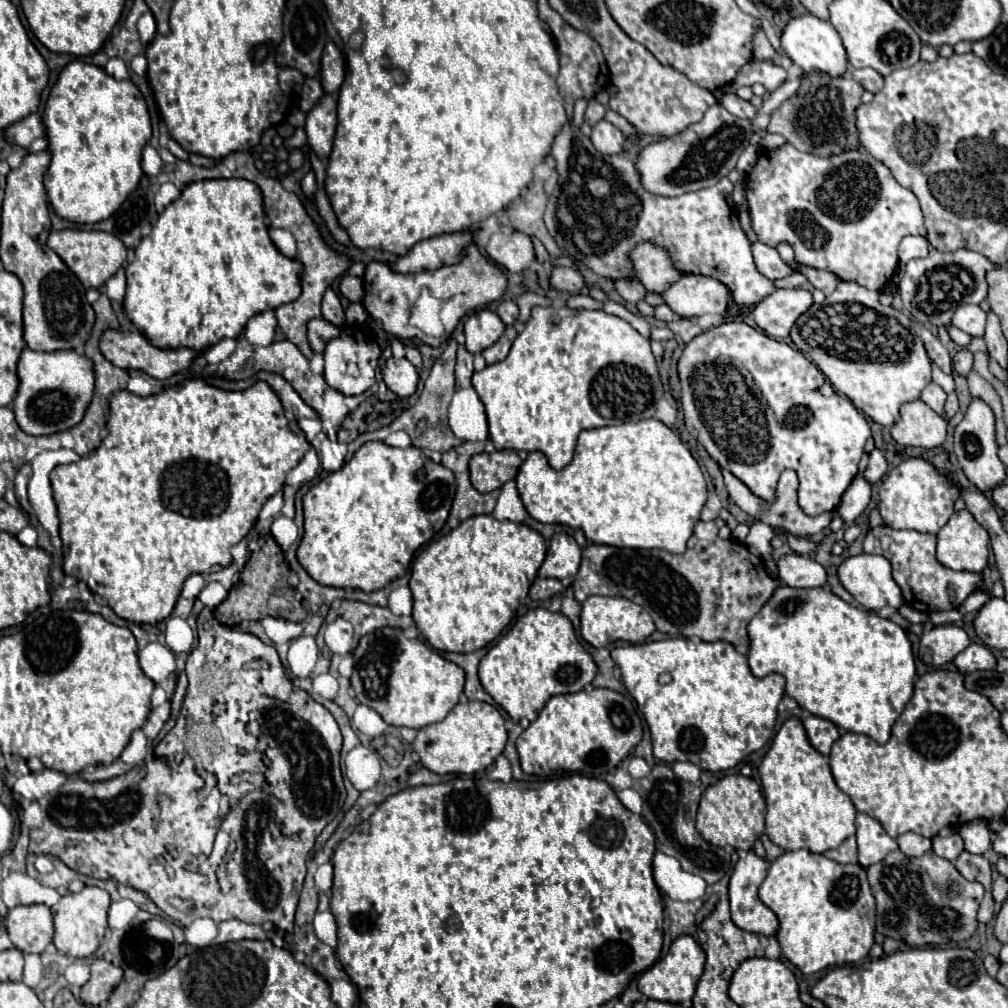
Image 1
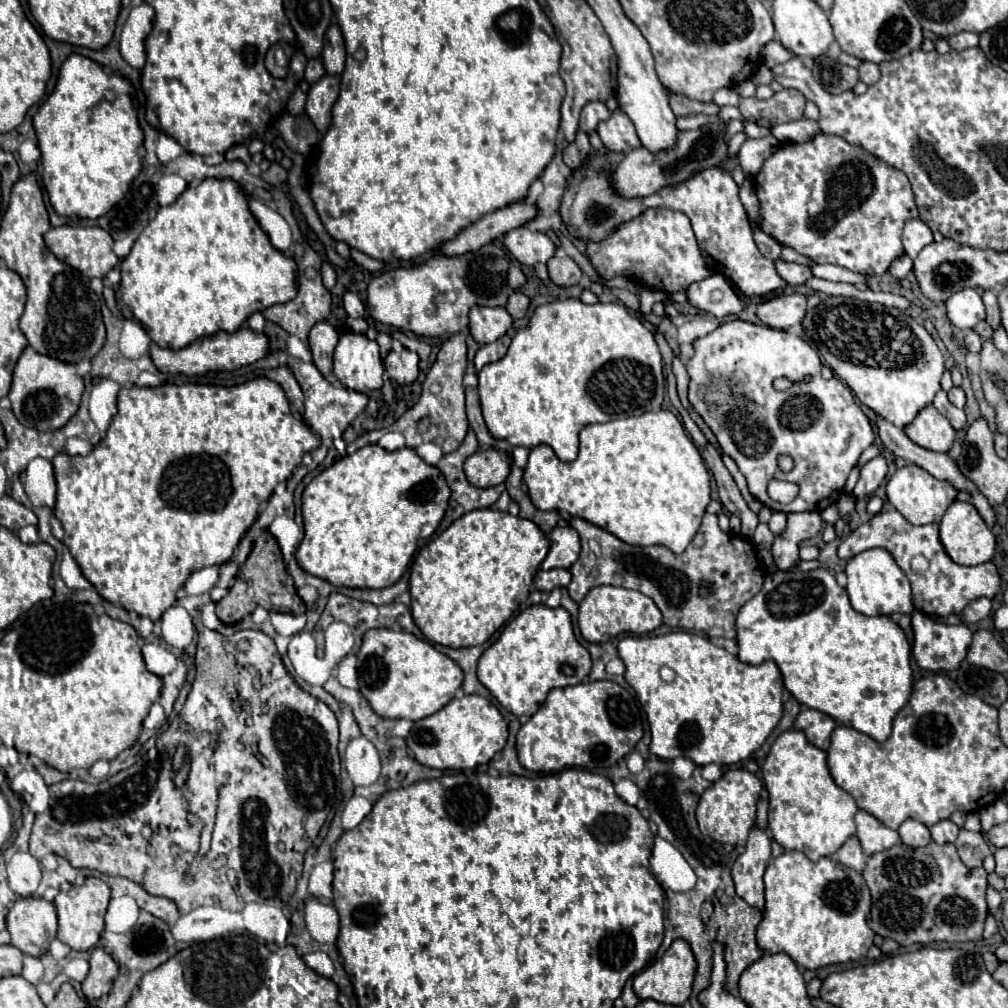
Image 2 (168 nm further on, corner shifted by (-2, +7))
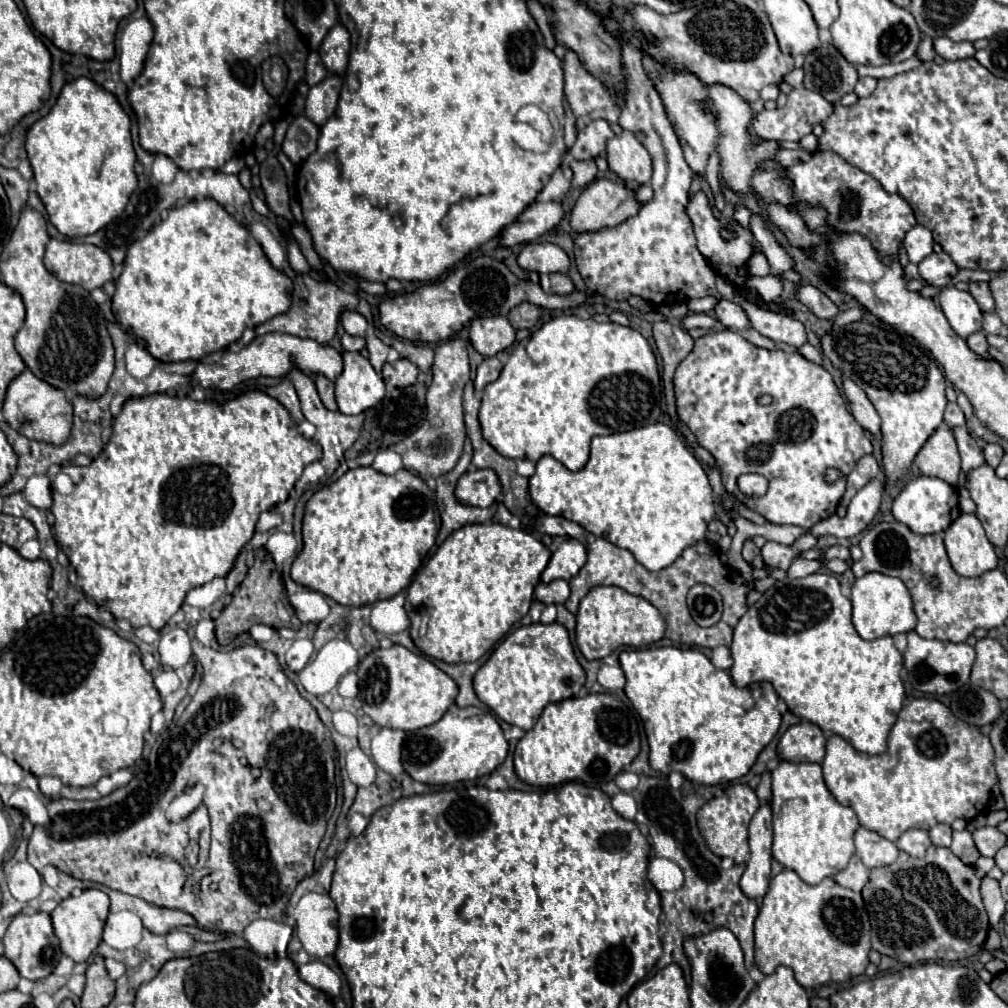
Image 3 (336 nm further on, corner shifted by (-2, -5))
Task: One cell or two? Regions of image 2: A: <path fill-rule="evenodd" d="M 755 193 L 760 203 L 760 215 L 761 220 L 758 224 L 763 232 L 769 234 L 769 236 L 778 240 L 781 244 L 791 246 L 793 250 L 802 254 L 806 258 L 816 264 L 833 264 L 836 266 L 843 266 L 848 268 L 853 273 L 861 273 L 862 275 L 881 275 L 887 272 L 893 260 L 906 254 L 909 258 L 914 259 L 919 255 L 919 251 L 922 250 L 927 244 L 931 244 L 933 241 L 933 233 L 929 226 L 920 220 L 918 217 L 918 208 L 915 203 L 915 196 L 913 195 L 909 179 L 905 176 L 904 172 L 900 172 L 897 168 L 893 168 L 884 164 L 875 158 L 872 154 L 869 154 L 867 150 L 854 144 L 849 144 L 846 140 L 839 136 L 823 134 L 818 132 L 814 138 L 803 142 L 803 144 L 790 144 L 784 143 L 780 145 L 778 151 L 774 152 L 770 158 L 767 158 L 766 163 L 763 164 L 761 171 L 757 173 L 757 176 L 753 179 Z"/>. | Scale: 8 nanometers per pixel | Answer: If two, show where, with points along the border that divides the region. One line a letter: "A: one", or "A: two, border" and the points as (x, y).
A: two, border (917, 217), (909, 219), (902, 227), (901, 242), (904, 252)

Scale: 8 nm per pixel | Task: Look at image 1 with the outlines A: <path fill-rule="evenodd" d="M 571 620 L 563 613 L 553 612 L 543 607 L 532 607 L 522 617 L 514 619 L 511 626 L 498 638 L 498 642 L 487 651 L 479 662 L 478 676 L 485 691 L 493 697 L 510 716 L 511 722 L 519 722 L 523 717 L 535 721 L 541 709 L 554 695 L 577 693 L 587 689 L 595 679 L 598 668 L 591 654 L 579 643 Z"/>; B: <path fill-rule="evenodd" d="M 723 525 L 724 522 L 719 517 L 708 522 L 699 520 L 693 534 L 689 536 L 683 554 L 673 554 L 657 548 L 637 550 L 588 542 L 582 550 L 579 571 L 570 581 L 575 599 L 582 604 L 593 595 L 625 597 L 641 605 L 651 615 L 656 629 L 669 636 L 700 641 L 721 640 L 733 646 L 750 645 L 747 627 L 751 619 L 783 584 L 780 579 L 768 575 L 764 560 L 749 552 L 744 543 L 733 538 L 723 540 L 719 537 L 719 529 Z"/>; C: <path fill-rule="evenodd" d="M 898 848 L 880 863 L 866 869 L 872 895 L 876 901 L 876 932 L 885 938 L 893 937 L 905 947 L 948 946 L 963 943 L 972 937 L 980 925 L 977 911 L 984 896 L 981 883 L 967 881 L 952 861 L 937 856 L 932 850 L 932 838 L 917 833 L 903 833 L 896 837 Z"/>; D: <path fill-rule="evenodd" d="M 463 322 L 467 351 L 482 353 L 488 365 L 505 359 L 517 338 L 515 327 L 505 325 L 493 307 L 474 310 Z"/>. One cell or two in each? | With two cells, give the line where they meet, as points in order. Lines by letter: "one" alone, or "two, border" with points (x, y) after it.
A: one
B: one
C: two, border (897, 848), (911, 857), (919, 856), (925, 851), (931, 850)
D: two, border (506, 325), (496, 340), (481, 352)

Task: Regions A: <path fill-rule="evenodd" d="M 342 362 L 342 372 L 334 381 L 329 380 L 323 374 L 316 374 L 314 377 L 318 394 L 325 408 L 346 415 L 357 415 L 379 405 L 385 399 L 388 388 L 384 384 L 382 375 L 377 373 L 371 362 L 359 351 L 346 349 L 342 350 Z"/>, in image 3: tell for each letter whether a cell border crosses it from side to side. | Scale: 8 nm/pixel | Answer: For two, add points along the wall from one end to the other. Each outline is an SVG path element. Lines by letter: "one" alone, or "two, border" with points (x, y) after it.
A: two, border (334, 381), (333, 393), (338, 410)

